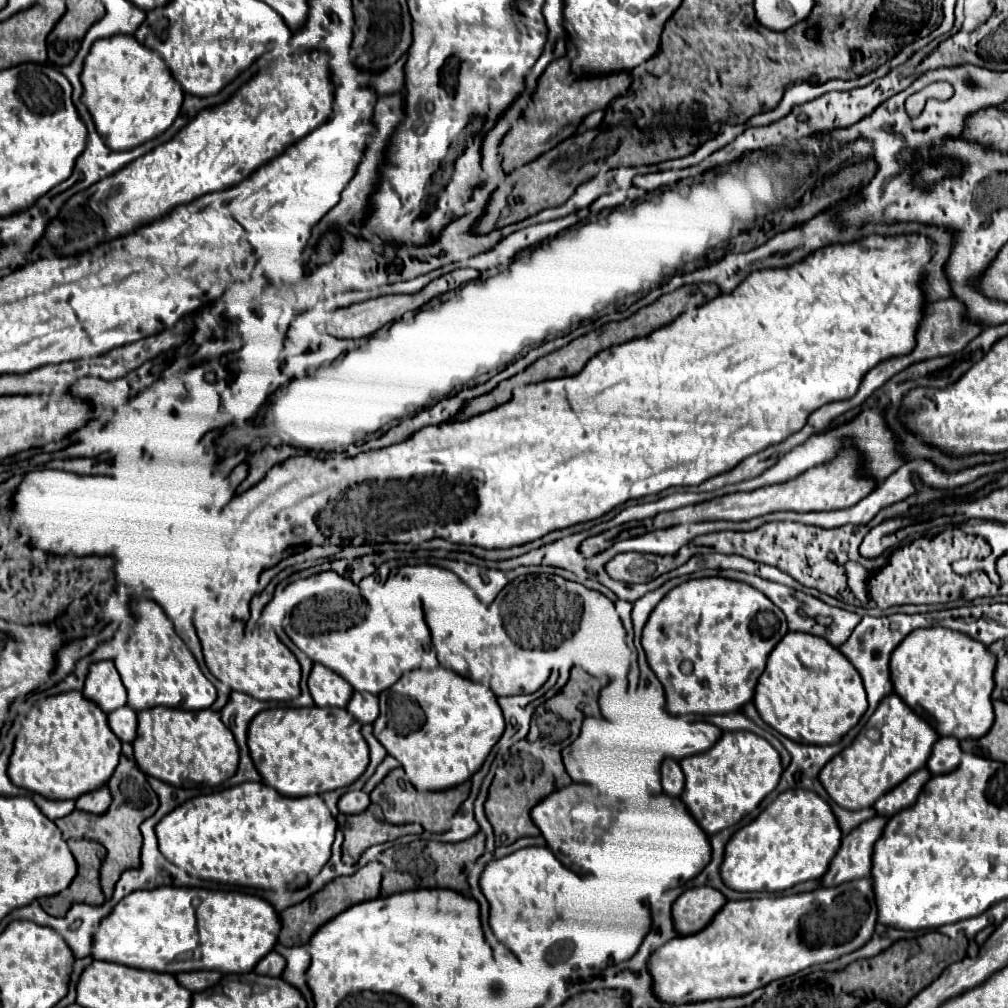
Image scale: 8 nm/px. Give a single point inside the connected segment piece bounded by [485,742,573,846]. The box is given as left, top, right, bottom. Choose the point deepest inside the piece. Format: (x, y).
(521, 781)

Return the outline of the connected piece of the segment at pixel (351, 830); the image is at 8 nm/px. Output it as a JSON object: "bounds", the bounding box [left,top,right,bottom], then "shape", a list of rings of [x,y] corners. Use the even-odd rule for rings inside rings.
{"bounds":[337,804,423,864],"shape":[[[371,804],[365,812],[355,816],[337,816],[339,828],[345,834],[343,842],[343,864],[355,864],[363,850],[373,844],[385,844],[405,834],[421,834],[423,828],[419,824],[393,826],[383,818],[383,812],[377,804]]]}

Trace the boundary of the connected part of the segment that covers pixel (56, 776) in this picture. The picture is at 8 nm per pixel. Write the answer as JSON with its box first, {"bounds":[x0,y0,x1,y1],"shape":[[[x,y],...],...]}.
{"bounds":[9,690,121,800],"shape":[[[73,690],[33,704],[15,738],[9,778],[13,784],[39,792],[49,800],[67,800],[103,786],[111,778],[119,756],[121,740],[111,732],[107,714]]]}

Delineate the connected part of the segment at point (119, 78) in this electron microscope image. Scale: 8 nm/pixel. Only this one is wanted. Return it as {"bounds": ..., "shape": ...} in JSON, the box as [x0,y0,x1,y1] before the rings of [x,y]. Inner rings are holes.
{"bounds":[81,36,183,150],"shape":[[[111,36],[97,40],[85,58],[81,72],[83,104],[89,110],[99,136],[115,150],[131,150],[161,136],[179,116],[183,90],[173,80],[165,62],[149,52],[135,36]],[[117,90],[117,96],[115,96]]]}

